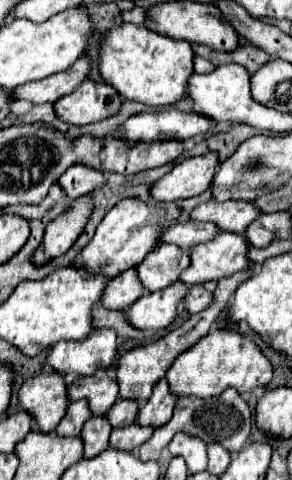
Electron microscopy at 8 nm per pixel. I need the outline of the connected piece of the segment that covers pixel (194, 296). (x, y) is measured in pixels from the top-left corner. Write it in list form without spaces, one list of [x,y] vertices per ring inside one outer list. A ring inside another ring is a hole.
[[[193,285],[193,287],[189,287],[189,293],[185,297],[185,309],[189,315],[195,315],[195,313],[207,309],[211,299],[213,299],[213,295],[209,291],[205,291],[203,285]]]

